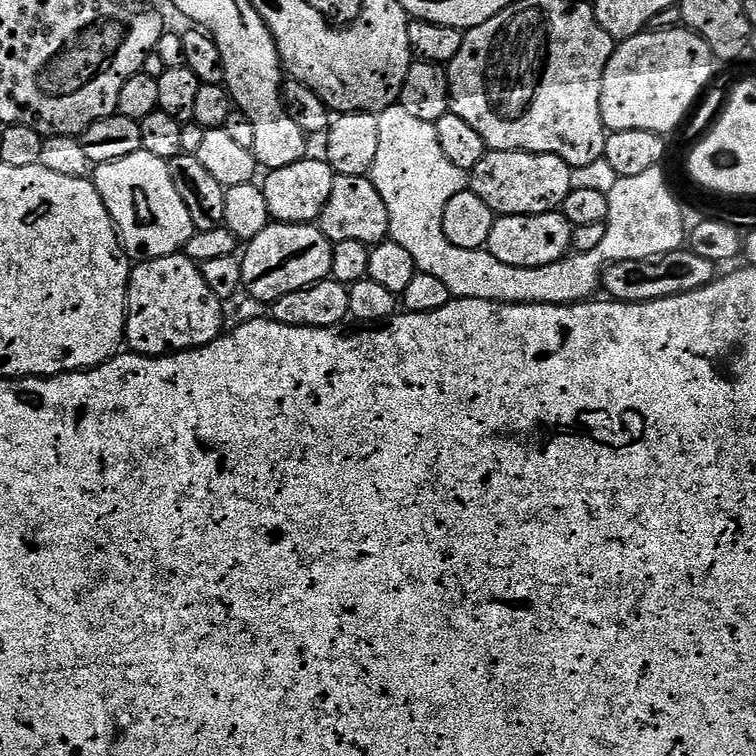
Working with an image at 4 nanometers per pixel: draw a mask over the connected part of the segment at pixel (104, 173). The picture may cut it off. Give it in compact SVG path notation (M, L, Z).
M141 150L114 162L95 165L90 179L116 223L129 261L143 262L183 253L196 227L170 178L168 161Z

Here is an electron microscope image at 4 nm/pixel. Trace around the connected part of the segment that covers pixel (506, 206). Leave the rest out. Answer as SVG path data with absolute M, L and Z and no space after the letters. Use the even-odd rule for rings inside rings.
M489 151L474 166L470 173L470 191L478 194L486 206L497 216L537 216L547 212L563 209L566 198L572 192L571 174L573 168L562 158L554 154L538 154L537 152L493 152Z

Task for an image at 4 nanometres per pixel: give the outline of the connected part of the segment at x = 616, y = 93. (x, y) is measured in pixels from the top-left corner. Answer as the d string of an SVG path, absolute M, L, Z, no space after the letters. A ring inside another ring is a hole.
M684 26L664 31L645 30L629 40L619 41L602 78L600 109L605 129L608 132L650 130L661 134L674 131L687 118L692 103L703 94L704 87L711 82L712 64L714 57L708 43Z

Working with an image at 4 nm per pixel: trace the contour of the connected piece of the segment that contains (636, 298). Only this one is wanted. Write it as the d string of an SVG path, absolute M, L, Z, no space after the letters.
M681 250L655 256L652 260L627 260L609 264L604 270L602 288L611 299L622 304L641 304L651 300L670 298L678 294L704 288L718 275L718 264L709 258L699 257L691 250Z

